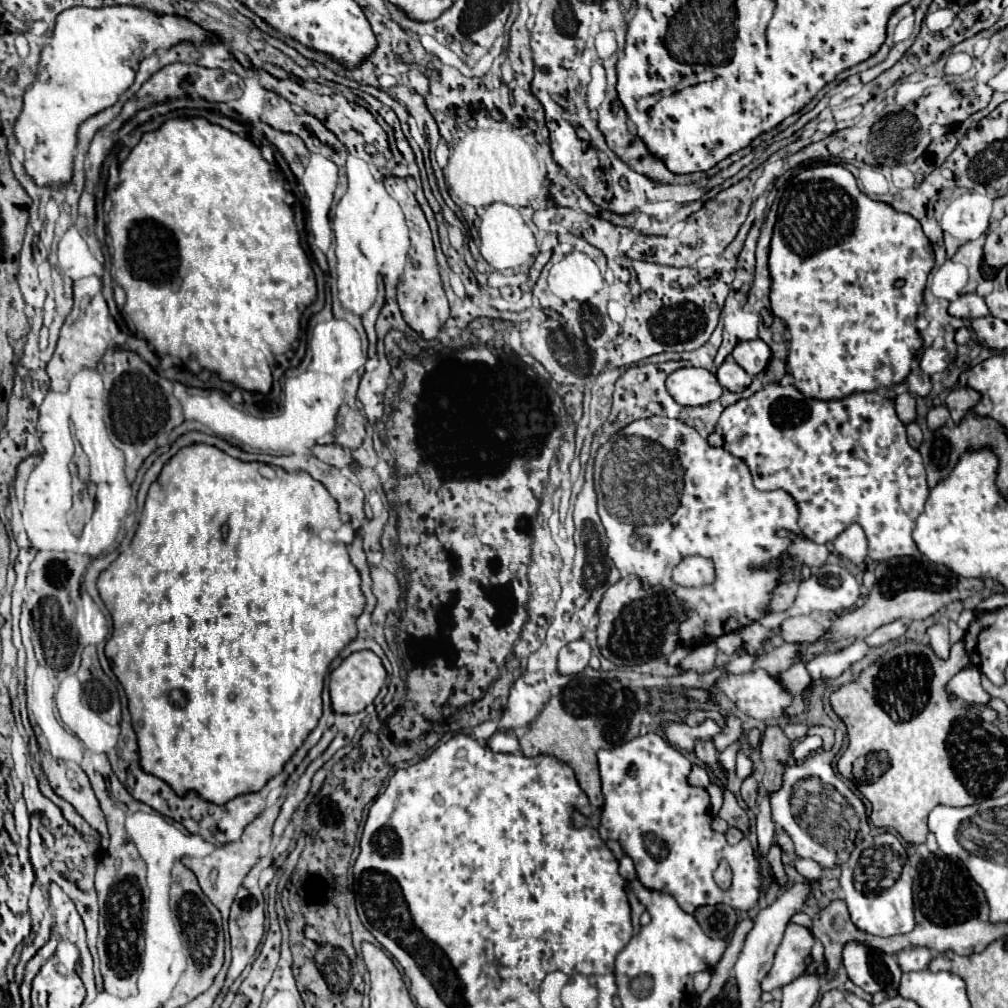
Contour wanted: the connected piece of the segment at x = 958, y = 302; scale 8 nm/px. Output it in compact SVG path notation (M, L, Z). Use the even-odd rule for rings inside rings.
M965 293L949 305L949 315L961 319L977 319L989 315L989 309L983 297L979 297L977 293Z

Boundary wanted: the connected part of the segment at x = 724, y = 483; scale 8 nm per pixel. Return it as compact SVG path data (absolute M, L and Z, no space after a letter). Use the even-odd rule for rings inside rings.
M649 417L633 421L623 429L623 435L615 435L611 441L601 445L595 459L595 489L599 497L597 503L601 505L601 521L609 537L607 555L613 559L615 567L619 571L639 575L647 587L669 587L677 597L685 601L689 619L679 627L683 643L689 643L689 647L703 645L725 633L745 627L767 613L771 591L777 587L779 571L763 571L761 565L777 559L789 547L789 539L785 539L785 535L777 535L779 531L799 533L797 505L787 491L757 491L751 483L751 473L741 459L733 457L723 447L711 447L707 439L703 439L693 427L669 417ZM689 555L701 555L713 561L713 583L703 587L681 587L671 579L671 571Z

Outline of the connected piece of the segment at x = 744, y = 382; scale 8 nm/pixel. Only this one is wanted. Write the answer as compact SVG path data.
M727 357L725 363L717 369L719 383L729 391L745 391L751 385L751 377L733 361L733 357Z

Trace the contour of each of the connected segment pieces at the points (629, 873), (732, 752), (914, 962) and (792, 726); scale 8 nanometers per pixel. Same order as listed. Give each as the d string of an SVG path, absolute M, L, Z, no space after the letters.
M624 855L620 860L619 873L626 881L632 881L637 878L634 863L629 856Z
M735 741L735 743L731 743L729 747L725 747L721 753L719 753L719 761L721 761L721 765L723 765L723 769L727 771L727 773L735 773L735 757L737 757L737 753L743 749L743 743L741 741Z
M909 947L897 953L897 963L903 971L921 971L929 965L931 953L927 947Z
M789 722L784 729L787 738L794 741L795 739L805 737L809 727L803 723Z

